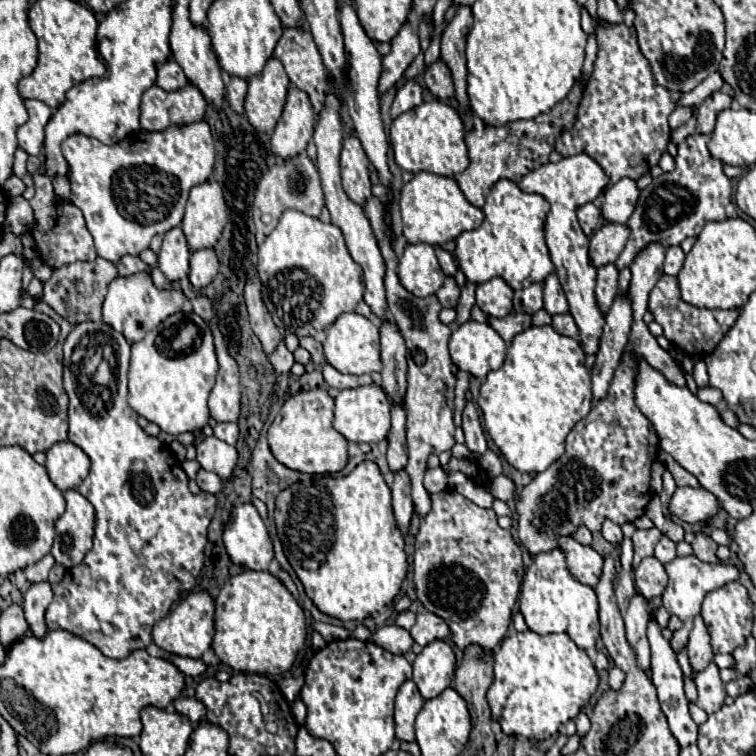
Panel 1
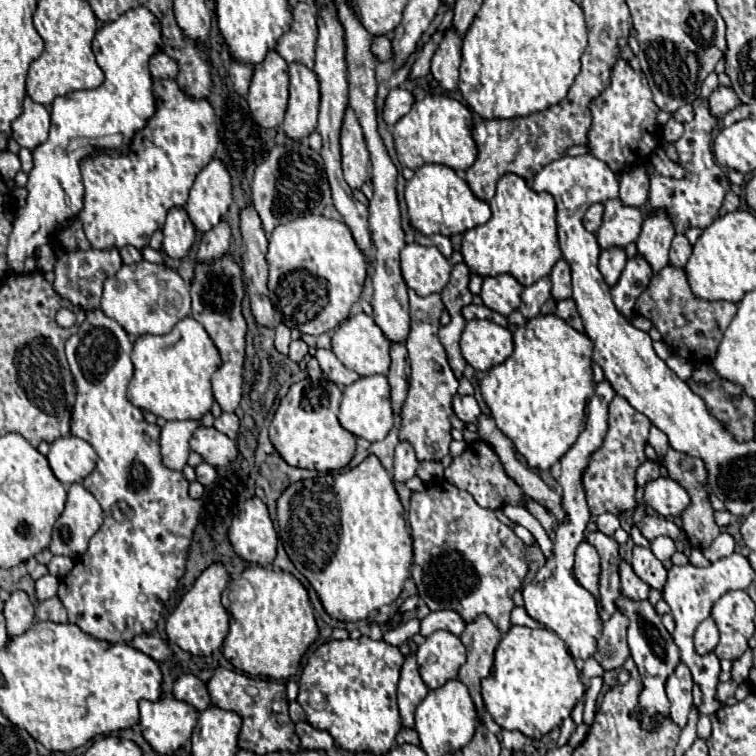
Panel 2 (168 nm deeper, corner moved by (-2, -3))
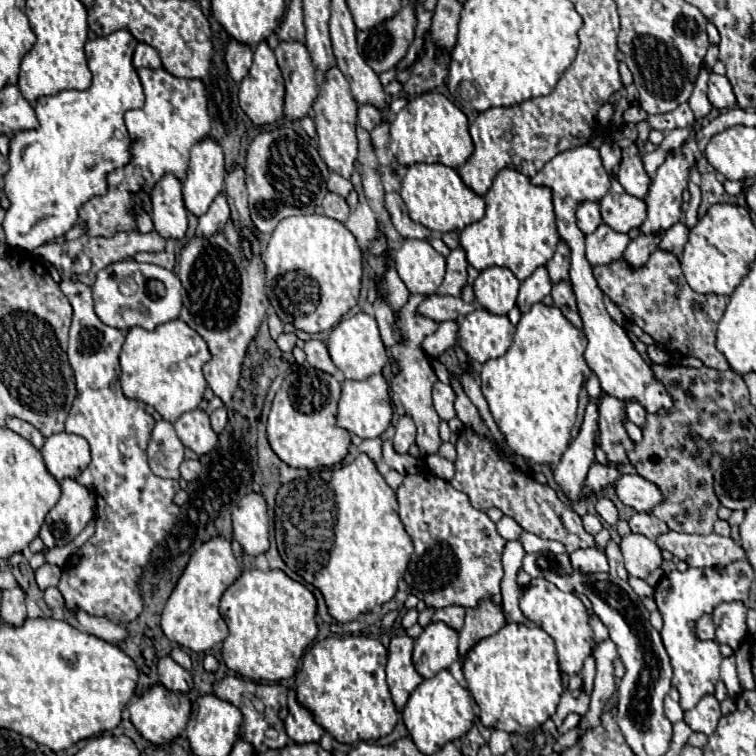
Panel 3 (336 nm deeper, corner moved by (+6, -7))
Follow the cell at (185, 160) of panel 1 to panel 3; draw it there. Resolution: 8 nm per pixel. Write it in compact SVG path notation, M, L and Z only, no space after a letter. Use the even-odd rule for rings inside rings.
M139 68L137 74L145 90L145 106L125 114L125 124L131 136L131 160L107 176L105 194L87 200L79 208L79 222L85 224L87 236L111 238L117 232L137 230L135 216L131 212L135 208L143 208L151 214L151 190L155 188L155 182L159 182L163 174L175 174L175 178L183 182L191 146L209 136L211 118L201 80L175 78L163 68Z

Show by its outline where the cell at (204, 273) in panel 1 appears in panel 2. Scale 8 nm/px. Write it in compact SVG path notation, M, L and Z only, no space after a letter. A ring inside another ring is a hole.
M221 220L217 226L201 234L199 250L197 250L197 260L199 262L213 262L215 258L221 258L223 252L229 248L231 240L231 228L225 220Z

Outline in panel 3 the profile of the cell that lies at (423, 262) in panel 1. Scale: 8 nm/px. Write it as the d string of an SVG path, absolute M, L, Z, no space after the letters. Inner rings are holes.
M405 240L393 254L395 270L411 294L435 294L445 278L445 258L423 240Z

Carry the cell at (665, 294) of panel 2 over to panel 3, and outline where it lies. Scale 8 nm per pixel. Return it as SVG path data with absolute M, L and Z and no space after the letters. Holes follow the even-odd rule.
M655 250L639 270L629 268L625 260L617 260L607 266L595 266L593 274L599 278L597 284L603 294L607 294L623 314L627 314L643 332L653 336L669 354L695 356L707 368L715 370L729 368L725 356L715 348L717 324L723 318L729 296L693 292L683 278L679 260L671 252Z

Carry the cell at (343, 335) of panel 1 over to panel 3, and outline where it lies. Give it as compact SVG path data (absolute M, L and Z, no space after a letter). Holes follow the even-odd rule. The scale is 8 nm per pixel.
M355 314L349 318L343 318L333 330L327 340L327 350L331 354L333 364L345 374L349 380L365 380L371 374L381 374L381 368L387 364L387 352L379 336L379 328L373 316L369 314Z

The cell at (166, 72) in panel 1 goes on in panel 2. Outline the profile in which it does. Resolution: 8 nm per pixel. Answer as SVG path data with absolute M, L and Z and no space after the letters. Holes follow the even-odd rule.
M157 52L149 60L149 70L153 78L175 78L179 66L175 66L175 60L169 58L165 52Z

